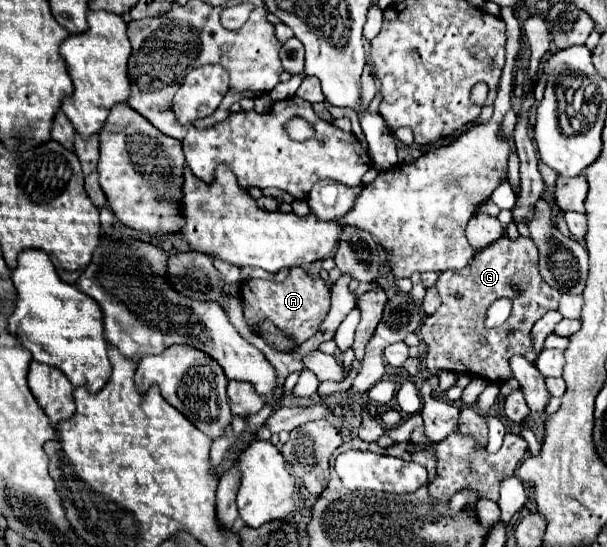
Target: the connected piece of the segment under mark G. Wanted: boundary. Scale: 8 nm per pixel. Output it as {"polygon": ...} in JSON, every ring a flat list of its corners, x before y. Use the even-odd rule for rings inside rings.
{"polygon":[[502,237,496,245,484,249,484,253,476,253,474,259,460,271,444,271,438,277,436,289,442,297,442,307,426,317,420,335,428,347,426,363,430,373,438,375,438,371,454,371,464,375,476,375,492,383,504,383,512,379,510,357,522,355,530,363,538,359,534,351,530,331,532,325,550,309,558,309,560,291,552,289,538,271,538,249,532,239,520,237,516,241],[512,285,518,285,522,293,514,293],[508,297,514,303,512,317,502,323,502,327,486,329,486,309,496,301],[480,337,486,337,486,345,480,343]]}

